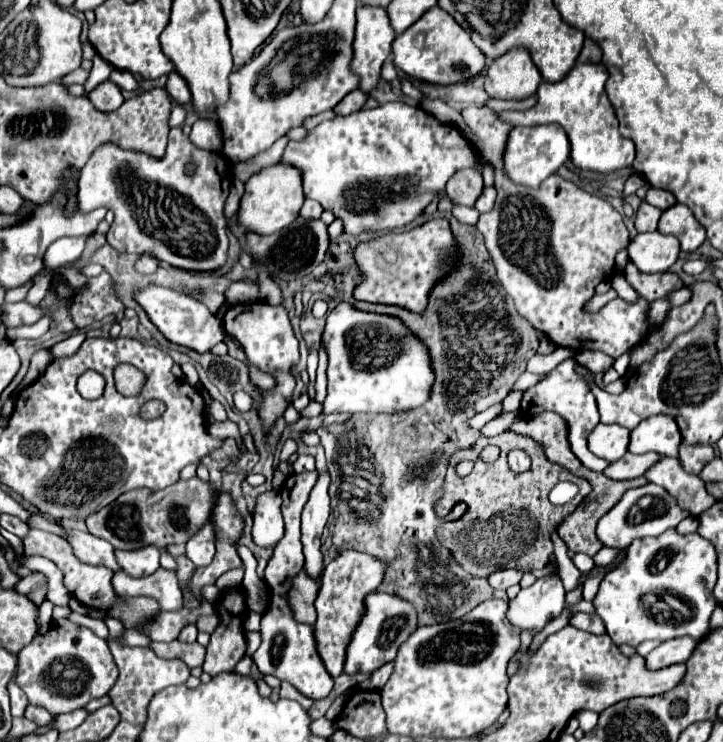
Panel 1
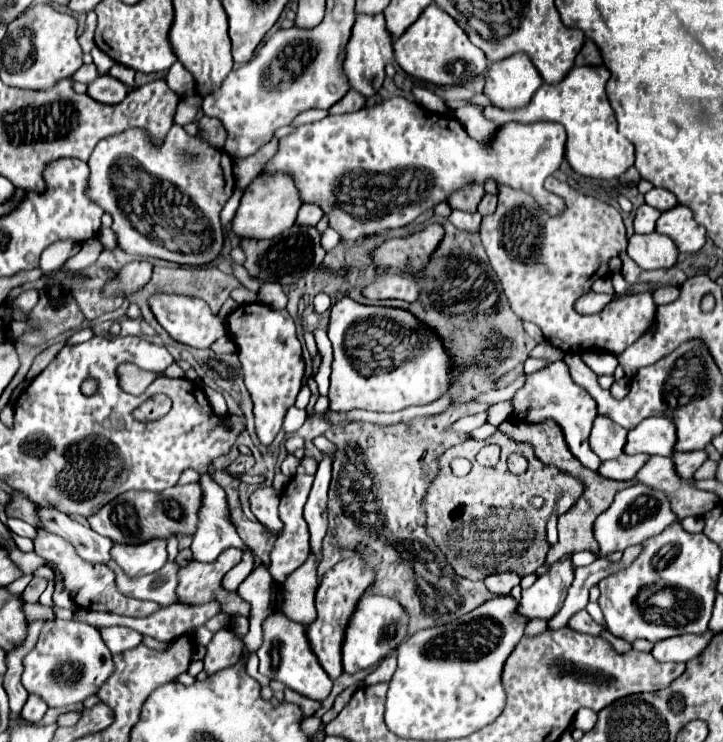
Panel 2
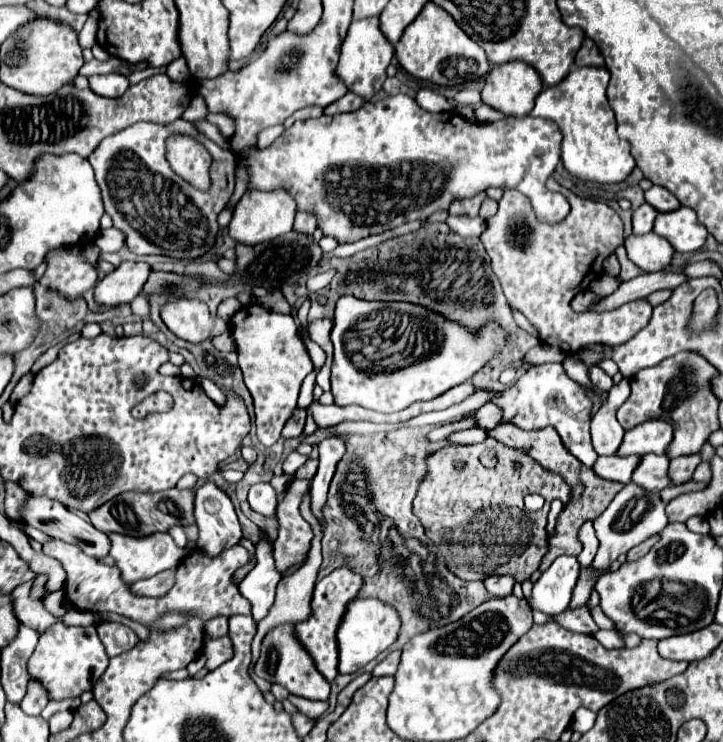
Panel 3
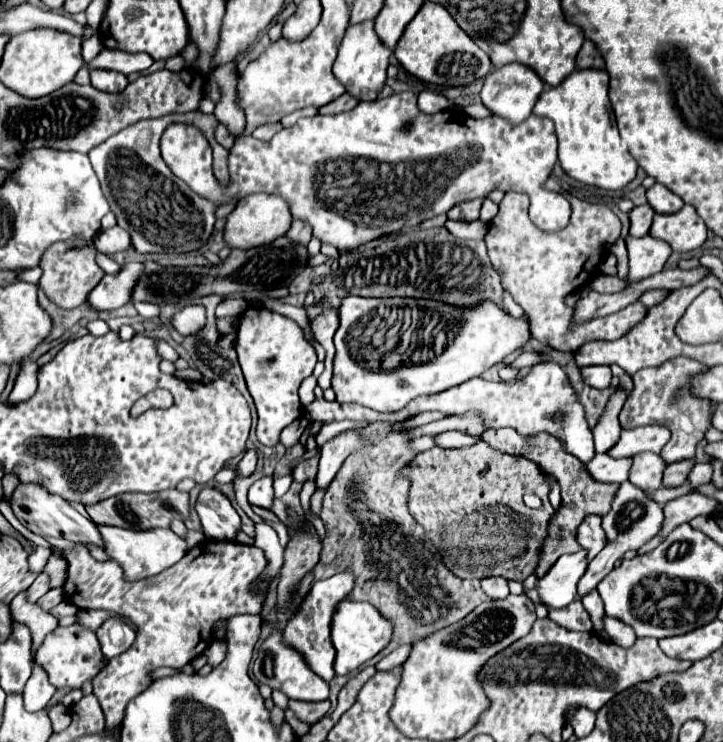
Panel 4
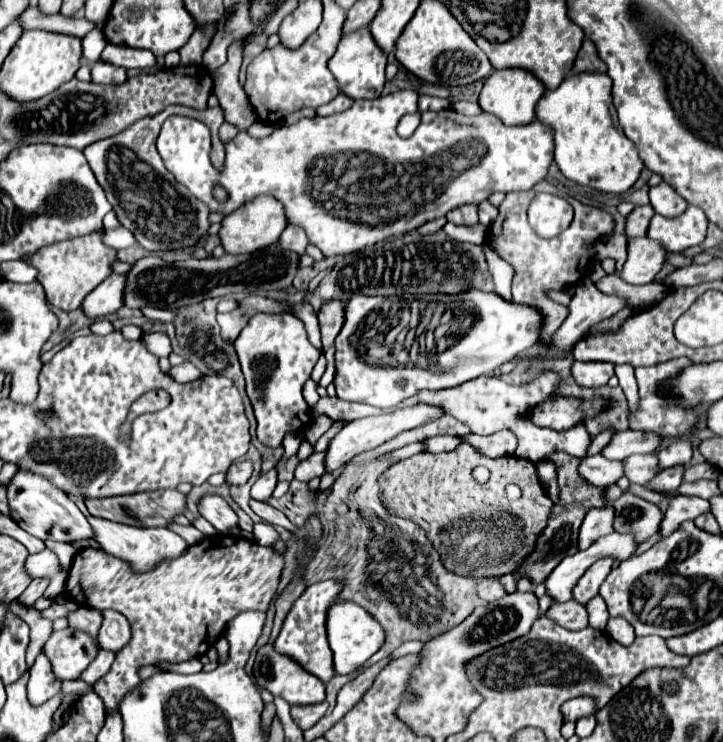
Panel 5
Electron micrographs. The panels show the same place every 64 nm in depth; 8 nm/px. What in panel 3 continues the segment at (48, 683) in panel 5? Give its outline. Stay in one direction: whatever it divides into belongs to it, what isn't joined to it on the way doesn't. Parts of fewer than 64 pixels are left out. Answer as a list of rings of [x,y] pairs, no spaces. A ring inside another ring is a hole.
[[[30,684],[28,692],[20,704],[20,708],[28,714],[28,716],[40,716],[40,712],[44,710],[44,706],[48,704],[48,696],[44,692],[44,688],[40,688],[40,684]]]

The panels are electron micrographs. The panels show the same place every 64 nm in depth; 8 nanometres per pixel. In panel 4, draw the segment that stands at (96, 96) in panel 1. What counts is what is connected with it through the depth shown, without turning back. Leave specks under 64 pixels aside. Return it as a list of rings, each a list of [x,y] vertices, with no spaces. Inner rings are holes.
[[[96,70],[96,72],[90,72],[90,80],[92,80],[92,86],[102,92],[122,92],[128,86],[128,78],[120,72]]]

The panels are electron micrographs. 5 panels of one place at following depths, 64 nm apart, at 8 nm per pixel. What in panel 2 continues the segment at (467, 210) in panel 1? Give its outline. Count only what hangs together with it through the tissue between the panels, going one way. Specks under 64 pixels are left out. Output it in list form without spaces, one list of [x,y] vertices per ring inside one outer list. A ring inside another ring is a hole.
[[[452,210],[450,220],[452,220],[452,224],[454,224],[458,230],[476,232],[476,230],[478,230],[478,226],[480,226],[482,216],[480,216],[478,212],[462,212],[462,210]]]

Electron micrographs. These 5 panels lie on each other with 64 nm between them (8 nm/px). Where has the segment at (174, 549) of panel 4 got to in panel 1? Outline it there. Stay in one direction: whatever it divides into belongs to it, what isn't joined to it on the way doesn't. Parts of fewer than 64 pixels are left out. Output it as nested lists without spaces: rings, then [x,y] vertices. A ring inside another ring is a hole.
[[[140,548],[140,552],[116,552],[116,560],[128,576],[140,578],[154,574],[160,568],[160,550]]]

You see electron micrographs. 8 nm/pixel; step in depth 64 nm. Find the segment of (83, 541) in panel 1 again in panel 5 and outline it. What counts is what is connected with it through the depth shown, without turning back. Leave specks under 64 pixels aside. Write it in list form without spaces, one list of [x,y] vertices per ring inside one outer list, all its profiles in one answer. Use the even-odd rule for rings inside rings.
[[[18,470],[10,488],[8,488],[8,504],[12,512],[12,520],[26,530],[28,534],[40,540],[58,540],[58,542],[76,542],[84,538],[94,538],[94,530],[86,516],[78,510],[78,506],[58,488],[52,488],[44,476],[36,476],[24,470]]]

